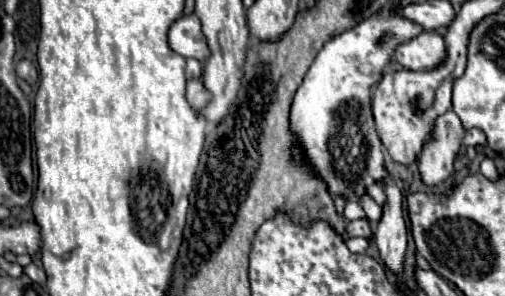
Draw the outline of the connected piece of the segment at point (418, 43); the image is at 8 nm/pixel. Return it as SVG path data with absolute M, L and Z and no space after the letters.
M421 32L407 44L395 50L395 60L407 70L427 72L443 64L447 58L447 46L439 32Z

